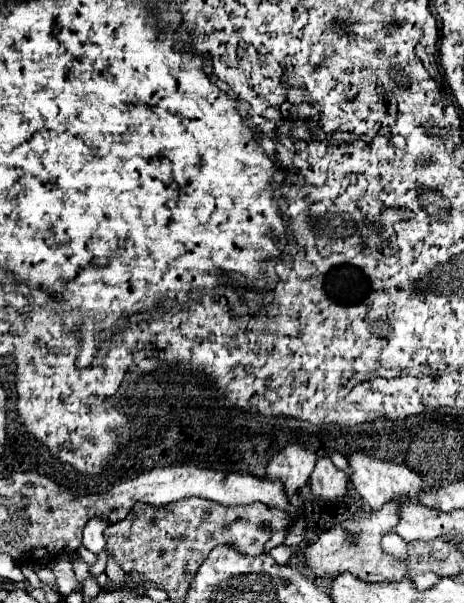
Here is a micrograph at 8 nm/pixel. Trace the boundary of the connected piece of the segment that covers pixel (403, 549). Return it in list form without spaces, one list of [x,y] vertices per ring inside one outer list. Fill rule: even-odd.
[[[388,533],[381,540],[383,551],[397,559],[404,560],[407,557],[407,543],[398,535]]]

